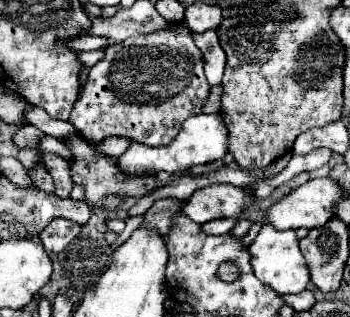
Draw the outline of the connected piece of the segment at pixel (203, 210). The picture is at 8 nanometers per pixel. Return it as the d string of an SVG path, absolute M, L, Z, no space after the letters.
M211 184L195 190L187 200L181 200L181 212L197 224L235 216L249 206L253 206L253 200L249 200L241 188L231 184Z

